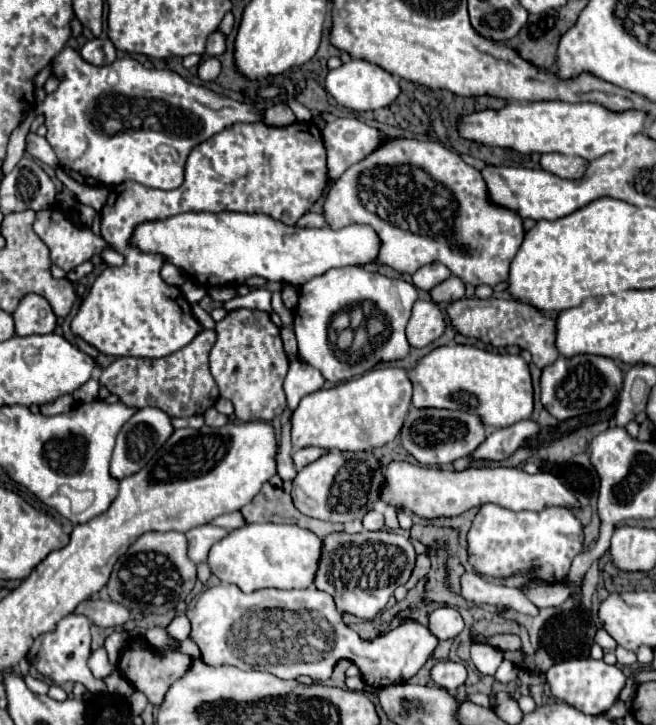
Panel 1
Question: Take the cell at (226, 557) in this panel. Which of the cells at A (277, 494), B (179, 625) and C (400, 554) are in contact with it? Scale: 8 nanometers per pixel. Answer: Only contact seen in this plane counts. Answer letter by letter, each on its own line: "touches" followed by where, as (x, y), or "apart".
A: touches (287, 523)
B: apart
C: touches (318, 561)

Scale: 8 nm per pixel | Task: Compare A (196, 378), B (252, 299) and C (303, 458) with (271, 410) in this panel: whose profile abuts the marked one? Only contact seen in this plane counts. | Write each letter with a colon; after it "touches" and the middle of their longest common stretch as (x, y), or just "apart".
A: touches (209, 364)
B: touches (249, 309)
C: apart

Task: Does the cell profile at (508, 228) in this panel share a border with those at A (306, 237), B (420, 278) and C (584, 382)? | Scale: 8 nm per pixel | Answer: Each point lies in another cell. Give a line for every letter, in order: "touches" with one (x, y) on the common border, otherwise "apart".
A: touches (361, 224)
B: touches (434, 262)
C: apart

